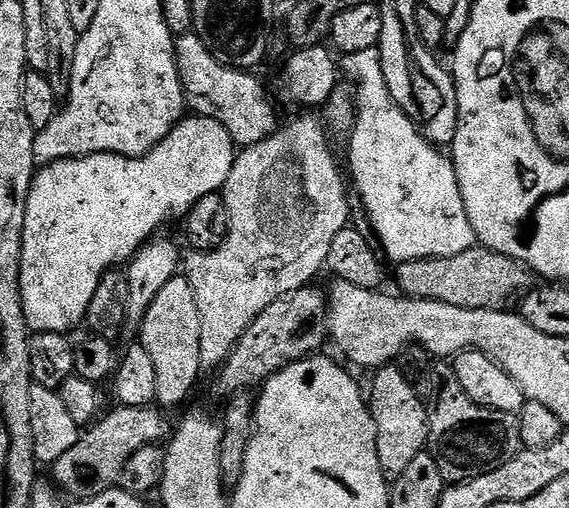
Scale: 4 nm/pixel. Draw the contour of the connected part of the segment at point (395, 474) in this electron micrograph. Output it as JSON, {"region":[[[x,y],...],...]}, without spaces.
{"region":[[[390,364],[382,366],[376,371],[373,378],[373,387],[368,387],[367,401],[369,411],[375,424],[375,436],[377,437],[377,451],[379,452],[379,468],[383,472],[385,481],[392,484],[396,478],[403,476],[403,471],[411,465],[415,456],[426,453],[429,444],[429,406],[427,402],[417,395],[417,390],[412,386],[410,375],[404,374],[400,365]]]}

